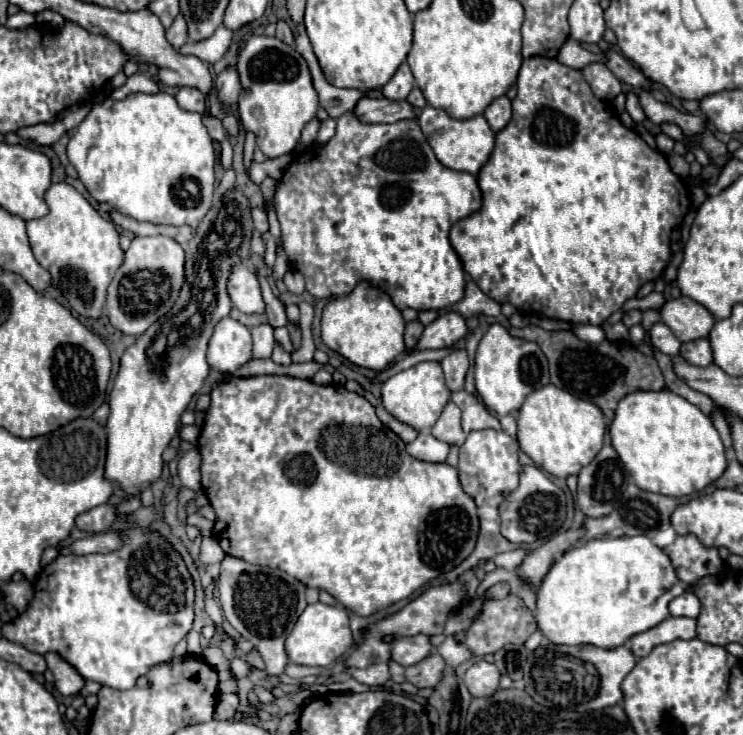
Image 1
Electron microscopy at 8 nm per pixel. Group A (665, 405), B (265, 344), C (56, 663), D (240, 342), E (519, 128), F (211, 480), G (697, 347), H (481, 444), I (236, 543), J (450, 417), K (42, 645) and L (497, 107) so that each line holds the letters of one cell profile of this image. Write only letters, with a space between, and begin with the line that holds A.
A
B
C
D
E
F I
G
H
J
K
L

